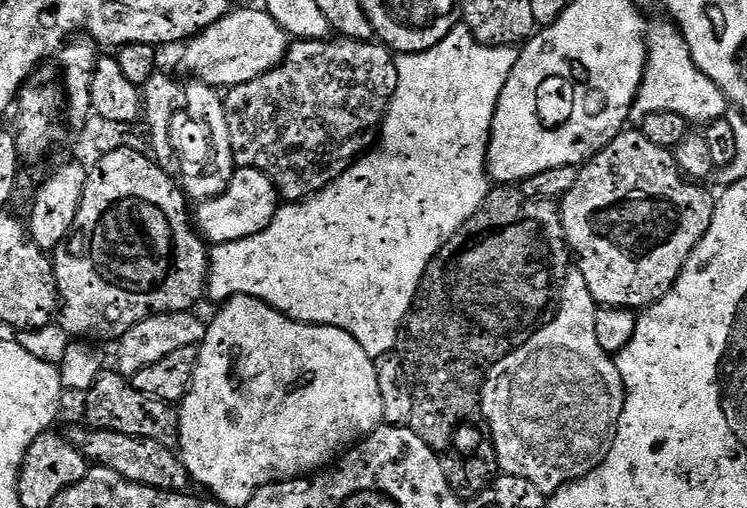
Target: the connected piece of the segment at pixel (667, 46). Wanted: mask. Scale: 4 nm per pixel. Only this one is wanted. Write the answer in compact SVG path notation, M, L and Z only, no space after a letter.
M656 20L646 28L646 61L639 94L629 112L629 119L643 123L652 113L678 114L689 123L709 124L723 119L730 105L724 91L707 78L694 63L679 28L671 21Z

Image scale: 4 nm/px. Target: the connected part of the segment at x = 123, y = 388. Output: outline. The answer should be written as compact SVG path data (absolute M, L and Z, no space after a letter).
M115 370L101 371L94 386L88 389L86 399L88 399L87 423L93 428L154 438L154 442L162 442L170 449L175 449L180 443L179 411L171 404L163 404L161 400L146 398L146 394L134 390L134 386Z

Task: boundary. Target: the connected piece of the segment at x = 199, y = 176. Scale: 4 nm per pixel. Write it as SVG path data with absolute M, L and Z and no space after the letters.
M212 87L206 89L206 102L192 104L186 110L189 123L196 127L194 140L182 140L184 150L177 154L178 168L183 178L180 186L184 194L194 202L212 200L228 189L235 172L235 156L230 142L229 122L226 121L225 106L221 93Z

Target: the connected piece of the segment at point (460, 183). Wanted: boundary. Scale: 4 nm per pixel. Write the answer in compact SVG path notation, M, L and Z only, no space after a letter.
M453 26L446 34L446 38L442 38L442 42L438 42L438 46L430 50L397 55L398 86L394 90L392 101L388 104L388 112L384 116L384 122L380 126L380 134L374 147L365 152L355 164L349 166L334 183L328 184L322 191L315 192L306 200L288 202L277 207L276 216L258 234L250 238L215 245L210 252L206 285L207 299L223 302L231 296L258 298L292 320L303 324L321 324L334 326L338 330L346 330L346 334L350 334L354 342L358 342L358 346L366 350L368 356L375 358L389 355L395 349L392 347L395 344L397 347L401 343L404 321L408 319L412 303L416 301L420 283L430 262L442 250L444 243L484 205L484 199L489 194L488 140L492 137L492 123L498 106L498 98L514 70L517 55L517 49L512 46L495 48L489 44L478 43L472 37L472 31L463 26Z

